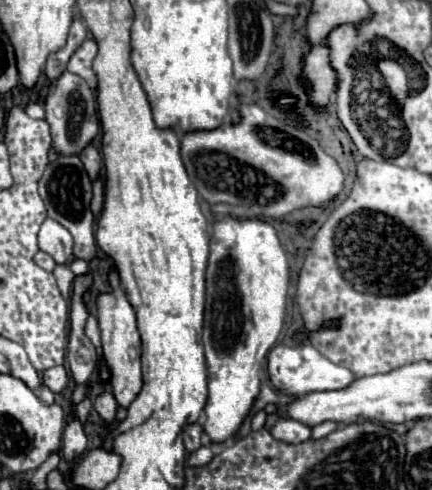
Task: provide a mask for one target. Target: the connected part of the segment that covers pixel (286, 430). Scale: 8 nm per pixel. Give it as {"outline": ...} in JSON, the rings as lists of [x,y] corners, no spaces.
{"outline":[[[283,418],[283,420],[279,420],[279,422],[271,428],[271,436],[273,436],[273,438],[279,438],[281,442],[299,444],[299,442],[309,440],[311,428],[305,426],[305,424],[301,424],[301,422],[297,422],[297,420]]]}

